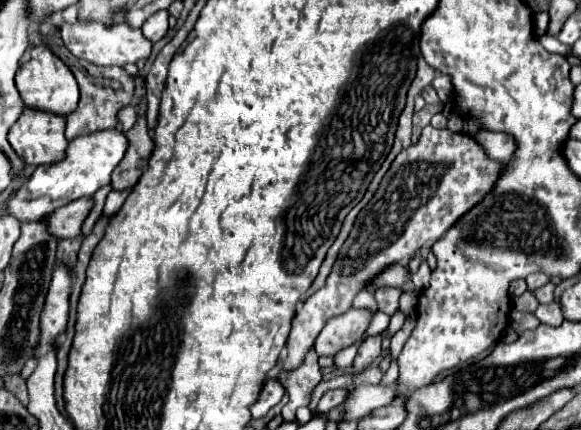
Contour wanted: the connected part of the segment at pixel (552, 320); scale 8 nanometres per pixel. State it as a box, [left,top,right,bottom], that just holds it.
[534,304,564,326]

